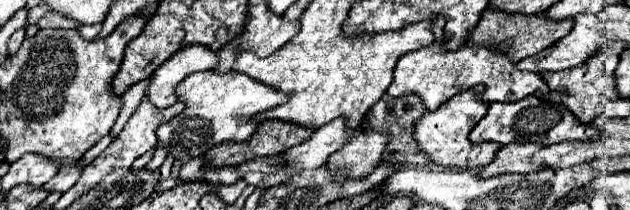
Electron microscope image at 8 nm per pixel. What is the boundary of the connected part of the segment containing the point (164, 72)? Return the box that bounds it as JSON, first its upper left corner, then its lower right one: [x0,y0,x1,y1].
[144,45,218,109]

